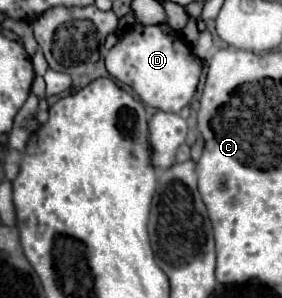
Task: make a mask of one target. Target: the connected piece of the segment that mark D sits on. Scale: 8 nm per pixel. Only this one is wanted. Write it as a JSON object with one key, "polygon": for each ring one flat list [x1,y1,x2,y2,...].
{"polygon":[[132,25,118,43,106,53,106,69,110,75,134,89,142,103,170,113,180,113,196,93,202,65,192,47,180,39,168,25]]}

